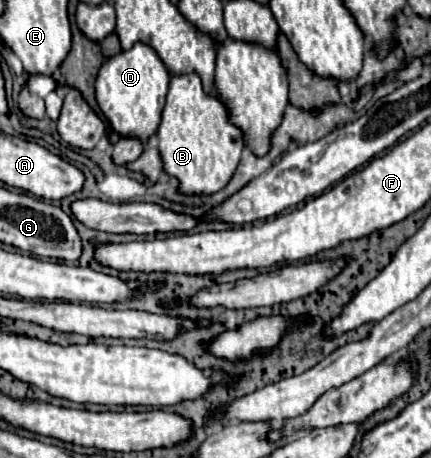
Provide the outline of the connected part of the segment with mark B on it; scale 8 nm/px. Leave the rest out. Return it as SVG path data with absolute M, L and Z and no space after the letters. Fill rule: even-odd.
M196 73L188 75L176 75L170 81L166 105L162 111L162 123L158 127L158 151L162 159L162 169L178 179L178 193L184 195L212 195L228 185L232 179L236 165L240 161L240 153L244 147L242 131L228 123L226 107L218 101L216 93L206 95L200 83L200 77Z

